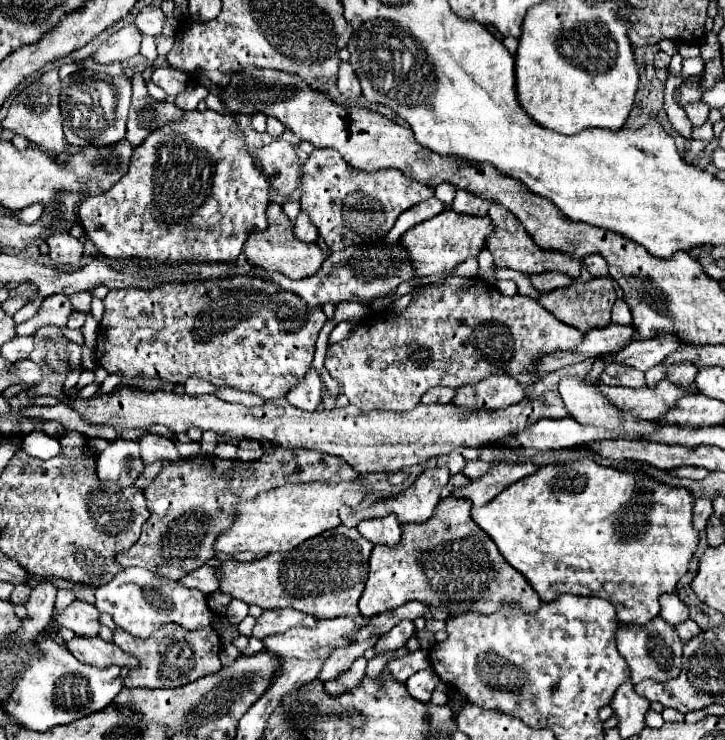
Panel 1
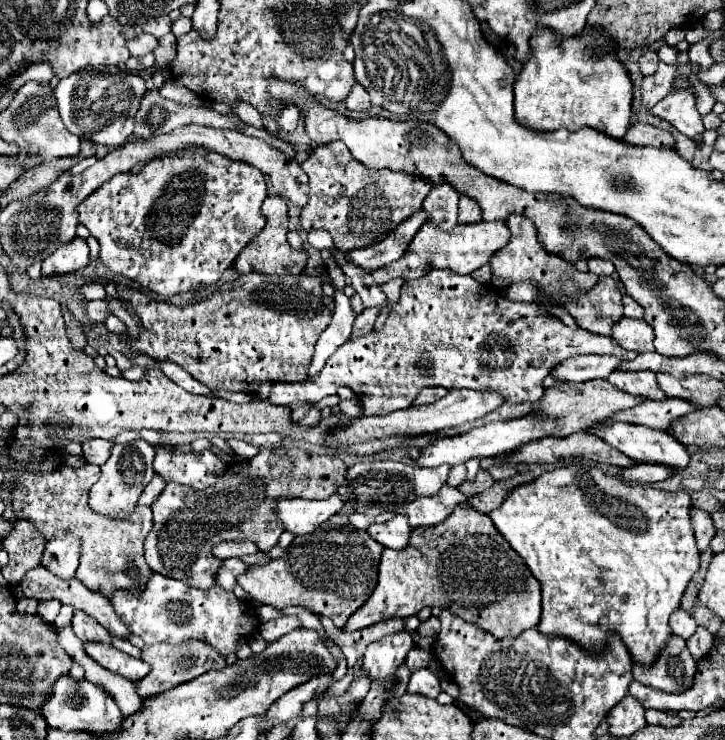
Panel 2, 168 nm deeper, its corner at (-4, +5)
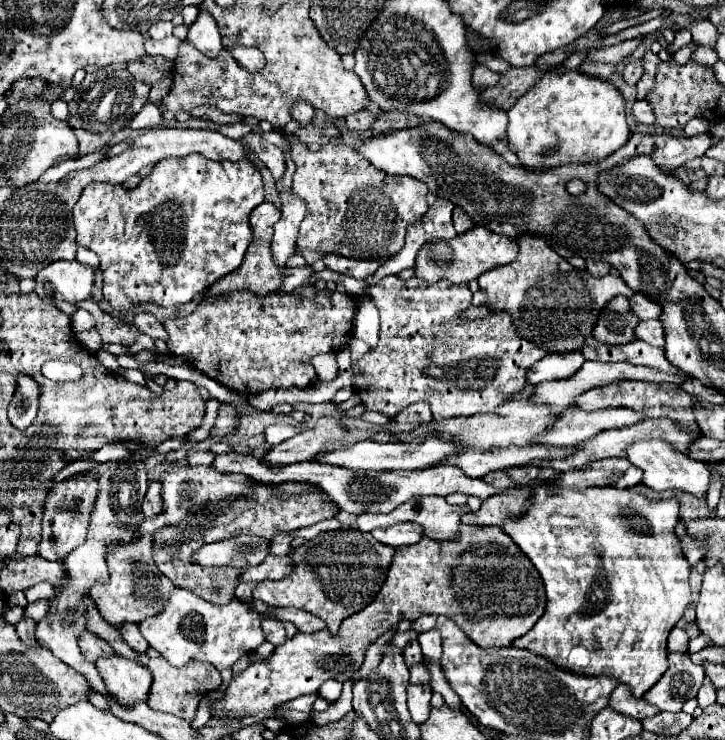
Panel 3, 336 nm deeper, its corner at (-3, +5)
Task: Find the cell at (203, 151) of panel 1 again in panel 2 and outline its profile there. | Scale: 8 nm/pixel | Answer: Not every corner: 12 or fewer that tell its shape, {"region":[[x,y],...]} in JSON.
{"region":[[202,148],[78,206],[110,272],[220,280],[264,228],[258,168]]}

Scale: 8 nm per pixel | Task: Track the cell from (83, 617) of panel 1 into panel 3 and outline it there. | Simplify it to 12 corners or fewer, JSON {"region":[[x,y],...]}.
{"region":[[89,630],[79,648],[89,662],[113,654],[113,648]]}

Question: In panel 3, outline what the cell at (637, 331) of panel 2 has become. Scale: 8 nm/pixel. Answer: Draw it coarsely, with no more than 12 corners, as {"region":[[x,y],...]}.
{"region":[[659,320],[639,322],[637,340],[653,346],[665,344]]}

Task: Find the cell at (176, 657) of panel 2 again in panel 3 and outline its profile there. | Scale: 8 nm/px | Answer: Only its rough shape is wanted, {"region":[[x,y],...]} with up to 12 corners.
{"region":[[163,656],[147,668],[153,710],[195,718],[199,696],[219,688],[217,668],[191,660],[173,668]]}

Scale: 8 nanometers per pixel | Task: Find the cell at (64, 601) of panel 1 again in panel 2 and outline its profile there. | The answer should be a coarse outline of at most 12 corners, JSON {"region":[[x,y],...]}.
{"region":[[58,600],[38,604],[38,616],[48,624],[60,612]]}

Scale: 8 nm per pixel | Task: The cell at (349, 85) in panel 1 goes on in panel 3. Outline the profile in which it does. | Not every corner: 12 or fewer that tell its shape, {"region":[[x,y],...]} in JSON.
{"region":[[353,112],[345,118],[349,130],[365,132],[373,124],[369,112]]}

